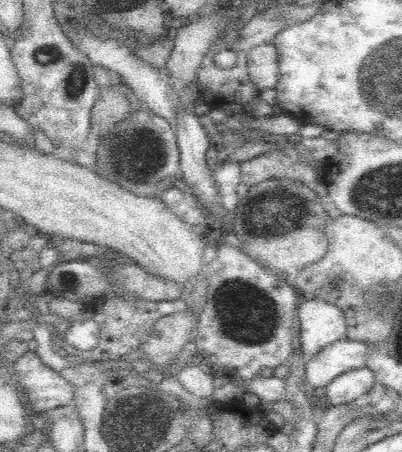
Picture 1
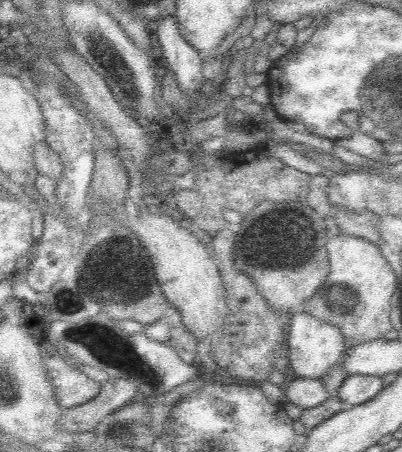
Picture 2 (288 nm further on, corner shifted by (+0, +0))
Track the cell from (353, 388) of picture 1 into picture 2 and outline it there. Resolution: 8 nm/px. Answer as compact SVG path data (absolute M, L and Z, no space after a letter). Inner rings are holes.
M348 376L338 392L338 398L352 406L360 406L368 400L374 400L380 390L384 390L380 376Z

